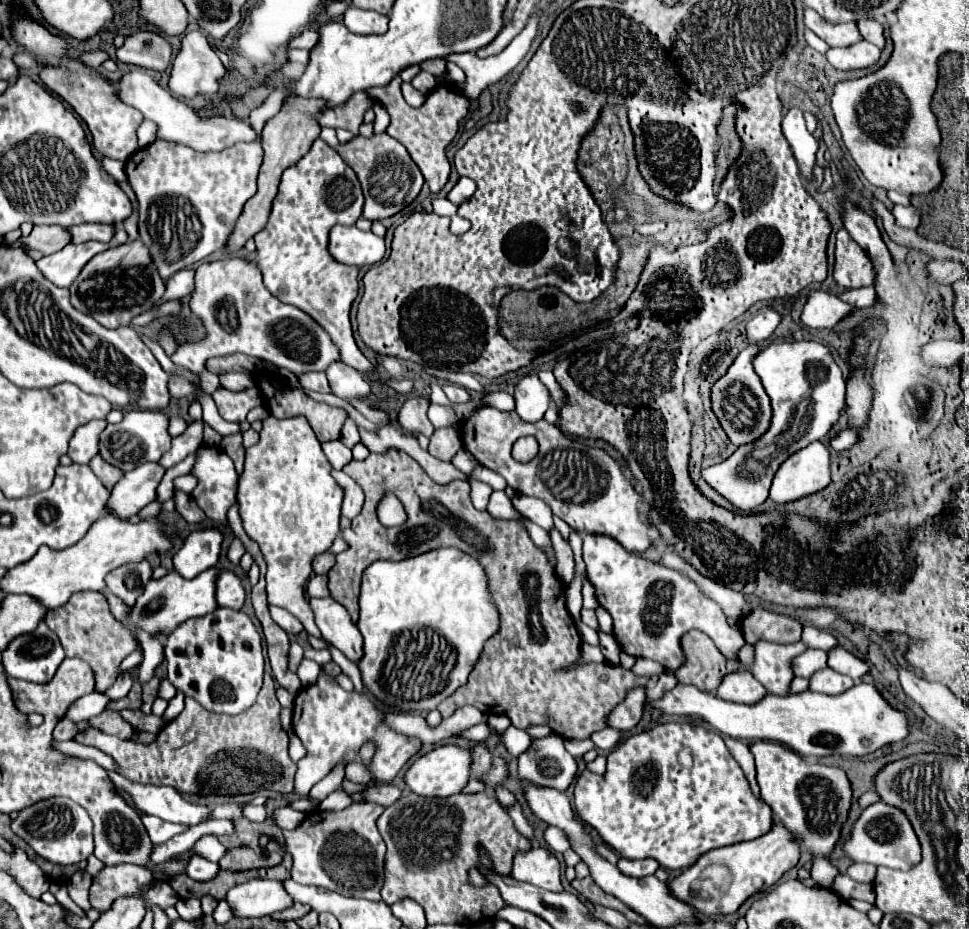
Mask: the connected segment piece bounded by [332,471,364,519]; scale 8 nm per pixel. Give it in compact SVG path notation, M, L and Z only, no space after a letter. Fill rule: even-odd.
M332 471L332 477L336 479L336 483L340 487L344 487L346 497L344 497L344 505L342 505L342 515L348 519L354 519L356 515L360 515L360 509L364 507L364 491L360 489L360 485L348 477L344 471Z

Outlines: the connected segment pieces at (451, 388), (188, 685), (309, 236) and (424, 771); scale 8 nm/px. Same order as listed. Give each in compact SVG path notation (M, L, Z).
M454 383L442 385L442 391L446 393L446 397L448 397L452 403L464 403L464 401L470 399L470 395L466 393L466 389L460 387L460 385L454 385Z
M218 607L216 611L196 617L192 621L184 621L184 625L178 625L166 639L164 653L168 659L168 681L182 691L184 695L196 699L204 709L212 713L226 713L236 715L244 713L256 703L256 695L262 687L262 675L264 675L264 655L262 655L262 639L252 623L252 619L242 613L228 607Z
M316 139L310 151L282 175L278 195L272 205L268 225L256 233L256 263L264 275L264 285L282 303L294 305L314 317L340 349L340 361L360 373L374 371L360 353L350 327L350 307L358 295L358 267L336 263L328 253L328 233L334 225L354 225L362 215L362 189L356 173L342 157Z
M442 743L436 745L432 751L424 753L420 759L414 761L414 765L406 773L406 787L414 791L416 795L422 797L450 797L458 795L468 779L470 779L470 765L472 765L472 755L468 749L456 745L456 743Z

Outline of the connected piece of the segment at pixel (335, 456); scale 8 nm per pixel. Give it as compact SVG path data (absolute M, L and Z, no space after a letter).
M326 441L322 443L322 449L334 469L342 469L346 463L352 461L352 451L342 441Z

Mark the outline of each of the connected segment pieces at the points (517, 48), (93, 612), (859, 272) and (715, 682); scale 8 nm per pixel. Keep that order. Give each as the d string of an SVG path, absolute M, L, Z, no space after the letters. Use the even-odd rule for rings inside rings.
M540 11L534 13L526 25L526 29L498 55L480 59L474 53L460 53L460 55L448 55L446 59L454 59L458 67L464 69L466 73L466 83L460 85L460 91L468 97L474 99L486 89L488 85L500 81L508 71L512 71L528 53L532 39L536 37L538 31L538 17Z
M102 591L76 593L66 605L52 609L46 615L46 625L58 635L66 657L78 657L92 667L96 679L94 691L98 693L104 693L110 685L114 685L116 677L124 673L120 669L120 663L138 647L138 639L134 637L134 633L110 613L108 599Z
M842 227L836 233L834 249L834 279L844 289L860 289L876 283L876 273L856 241Z
M690 631L682 637L682 649L686 653L686 663L676 671L680 683L696 685L702 691L716 691L722 677L740 667L738 659L724 657L708 635L700 631Z

